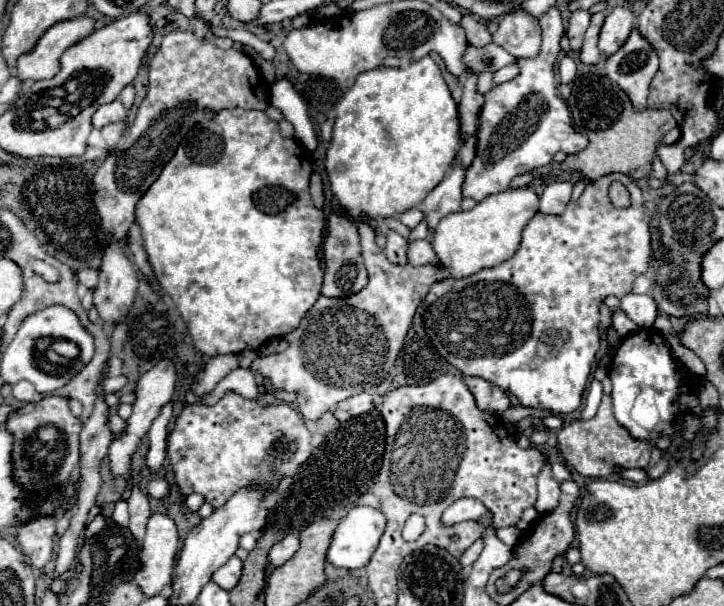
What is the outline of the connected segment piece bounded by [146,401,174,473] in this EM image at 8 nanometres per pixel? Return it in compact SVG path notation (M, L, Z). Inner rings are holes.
M168 401L160 415L154 419L150 431L148 431L148 453L146 453L146 467L154 469L154 473L160 471L164 459L166 459L166 437L168 437L168 423L174 413L174 401Z

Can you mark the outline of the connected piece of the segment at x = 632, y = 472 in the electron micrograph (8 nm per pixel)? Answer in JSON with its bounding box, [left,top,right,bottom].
[620,469,648,483]

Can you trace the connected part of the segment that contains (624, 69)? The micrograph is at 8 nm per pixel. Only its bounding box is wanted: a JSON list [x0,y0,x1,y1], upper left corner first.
[604,29,658,111]

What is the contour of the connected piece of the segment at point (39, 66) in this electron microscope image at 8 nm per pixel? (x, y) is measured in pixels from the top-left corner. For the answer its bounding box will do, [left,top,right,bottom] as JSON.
[16,15,96,81]

